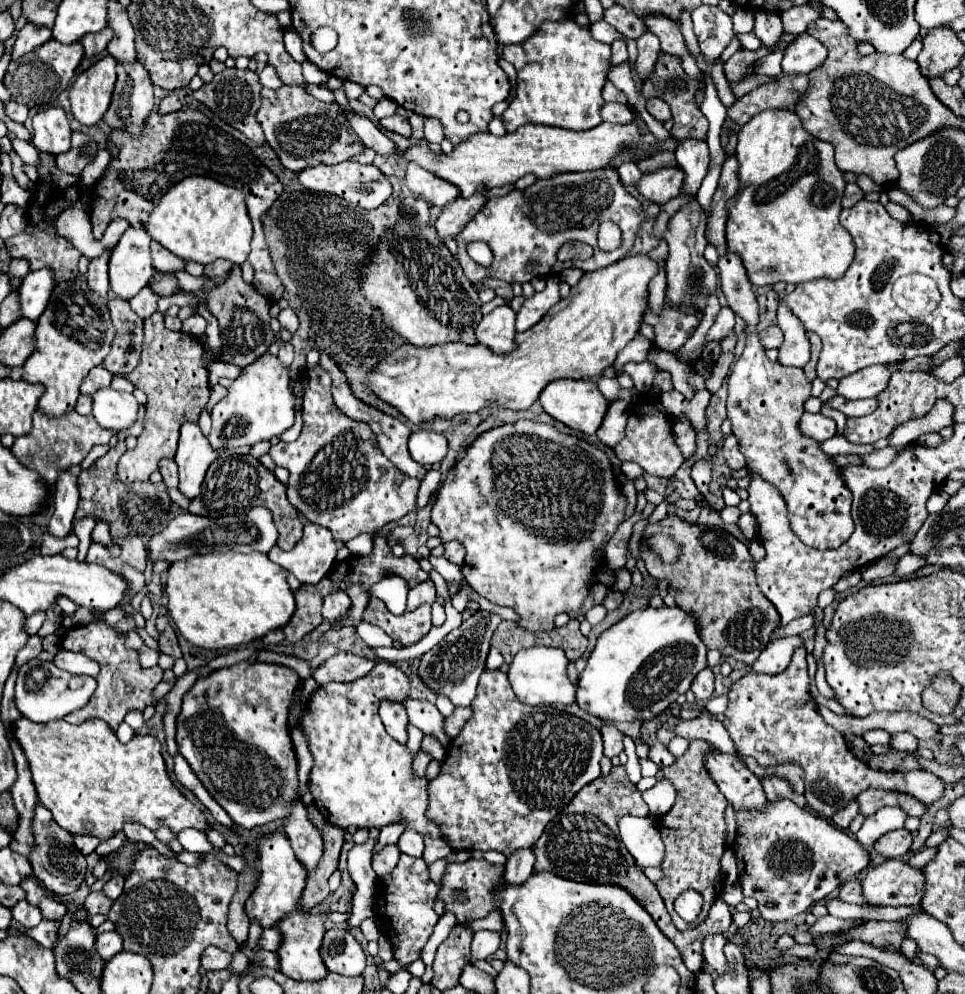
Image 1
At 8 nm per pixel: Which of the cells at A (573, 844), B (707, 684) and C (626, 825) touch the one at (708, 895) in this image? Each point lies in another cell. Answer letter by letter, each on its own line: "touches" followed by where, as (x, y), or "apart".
A: touches (671, 917)
B: apart
C: touches (663, 843)

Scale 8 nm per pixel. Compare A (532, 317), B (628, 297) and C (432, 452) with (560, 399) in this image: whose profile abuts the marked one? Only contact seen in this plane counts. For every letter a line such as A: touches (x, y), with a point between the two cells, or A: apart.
A: apart
B: touches (562, 378)
C: apart

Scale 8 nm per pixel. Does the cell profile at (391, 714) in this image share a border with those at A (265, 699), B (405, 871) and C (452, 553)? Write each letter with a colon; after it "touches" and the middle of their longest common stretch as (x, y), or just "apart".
A: apart
B: apart
C: apart

